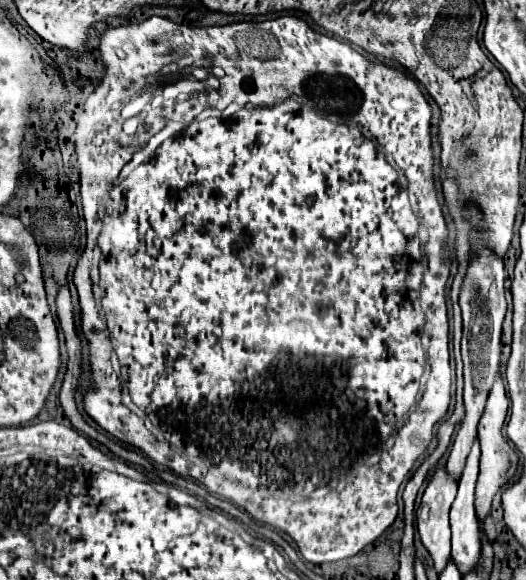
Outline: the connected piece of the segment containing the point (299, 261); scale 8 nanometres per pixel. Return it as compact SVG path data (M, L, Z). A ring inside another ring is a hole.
M152 16L152 18L148 18L148 20L144 20L144 22L140 22L140 24L128 24L128 26L118 26L118 28L110 28L110 30L106 30L106 32L104 32L104 34L102 34L102 40L100 40L100 52L102 52L102 58L104 58L104 64L106 64L106 74L104 74L104 78L102 78L102 82L100 82L100 86L98 86L98 88L96 88L96 90L94 90L94 94L92 94L92 96L90 96L90 98L88 98L88 100L86 100L86 102L84 102L84 106L82 106L82 112L80 112L80 120L78 120L78 128L76 128L76 134L74 134L74 140L76 140L76 152L78 152L78 170L80 170L80 196L82 196L82 206L83 206L83 216L84 216L84 218L86 218L86 228L88 228L88 246L86 246L86 252L84 252L84 254L82 254L82 258L80 258L80 260L78 260L78 266L76 266L76 272L74 272L74 275L73 275L73 282L74 282L74 284L76 284L76 288L78 288L78 296L80 296L80 306L82 306L82 330L84 330L84 336L86 336L86 338L88 338L88 342L90 342L90 362L92 362L92 372L94 372L94 382L96 382L96 390L94 390L94 392L88 392L88 394L86 394L86 398L84 398L84 410L86 410L86 412L88 412L88 414L90 414L90 416L92 416L92 420L94 420L94 422L96 422L96 424L98 424L98 426L102 426L102 428L104 428L104 430L106 430L106 432L108 432L108 434L112 434L112 436L114 436L114 438L118 438L118 440L120 440L120 442L124 442L124 444L130 444L130 446L136 446L136 448L140 448L140 450L142 450L142 452L144 452L144 454L146 454L146 456L148 456L148 458L152 458L152 460L154 460L154 462L156 462L156 464L160 464L160 466L166 466L166 468L170 468L170 470L172 470L172 472L176 472L176 474L180 474L180 476L182 476L182 477L186 477L186 478L190 478L190 479L192 479L192 480L194 480L194 481L196 481L196 482L198 482L198 483L200 483L200 484L202 484L202 485L204 485L204 486L206 486L206 488L208 488L208 490L210 490L210 492L212 492L212 494L220 494L220 496L224 496L224 498L226 498L226 500L230 500L230 502L234 502L234 504L236 504L236 506L240 506L240 508L244 508L244 510L246 510L246 512L248 512L248 514L250 514L250 516L252 516L252 518L256 518L256 520L260 520L260 522L264 522L264 524L268 524L268 526L272 526L272 528L276 528L276 530L280 530L280 532L286 532L286 534L288 534L288 536L290 536L290 538L292 538L292 540L294 540L294 542L296 542L296 546L298 546L298 550L300 550L300 554L302 554L302 556L304 556L304 560L308 560L308 562L312 562L312 564L324 564L324 562L336 562L336 560L342 560L342 558L348 558L348 556L354 556L354 554L358 554L358 552L360 552L360 550L362 550L362 548L364 548L364 546L368 546L368 544L370 544L370 542L374 542L374 540L376 540L376 538L378 538L378 536L380 536L380 534L382 534L382 532L384 532L384 530L386 530L386 528L388 528L388 526L390 526L390 524L392 524L392 522L394 522L394 520L396 520L396 514L398 514L398 504L396 504L396 494L398 494L398 486L400 486L400 484L402 484L402 480L404 480L404 476L406 476L406 474L408 474L408 472L410 472L410 468L412 468L412 466L414 466L414 462L416 462L416 458L418 458L418 456L420 456L420 454L424 454L424 450L426 450L426 446L428 446L428 444L430 444L430 440L432 440L432 430L434 430L434 427L435 427L435 425L436 425L436 423L437 423L437 422L438 422L438 421L439 421L439 420L442 420L442 419L443 419L443 418L444 418L444 417L445 417L445 415L446 415L446 414L447 414L447 411L448 411L448 408L449 408L449 405L450 405L450 400L451 400L451 383L452 383L452 372L451 372L451 367L450 367L450 351L449 351L449 323L448 323L448 315L447 315L447 305L446 305L446 300L444 300L444 284L446 284L446 280L448 280L448 278L449 278L449 276L450 276L450 262L452 262L452 254L450 254L450 248L448 248L448 246L446 246L446 240L448 240L448 230L446 230L446 222L444 222L444 216L442 216L442 208L440 208L440 204L438 204L438 198L436 198L436 190L434 190L434 180L432 180L432 150L430 150L430 116L432 116L432 110L430 110L430 104L428 104L428 102L426 102L426 98L424 98L424 96L422 96L422 92L420 92L420 90L418 90L418 86L416 86L416 82L414 82L414 80L410 80L410 78L406 78L406 76L404 76L404 74L402 74L402 72L398 72L398 70L394 70L394 68L390 68L390 66L386 66L386 64L382 64L382 62L372 62L372 60L368 60L368 58L364 58L364 56L362 56L362 54L360 54L360 52L356 52L356 50L354 50L354 48L352 48L352 46L350 46L350 44L346 44L346 42L340 42L340 40L336 40L336 38L332 38L332 36L326 36L326 34L318 34L318 32L314 32L314 30L312 30L312 28L310 28L310 26L308 26L308 24L306 24L306 22L304 22L304 20L300 20L300 18L296 18L296 16L280 16L280 18L274 18L274 20L264 20L264 22L256 22L256 24L254 24L254 22L252 22L252 24L248 24L248 22L238 22L238 24L228 24L228 26L214 26L214 28L188 28L188 26L182 26L182 24L174 24L174 22L172 22L172 20L168 20L168 18L162 18L162 16ZM209 58L210 58L210 59L211 59L211 73L212 73L212 74L213 74L213 75L209 75L209 71L208 71L208 70L207 70L207 69L206 69L206 67L207 67L207 66L208 66L208 59L209 59ZM168 120L180 120L180 122L186 122L186 123L191 123L191 122L192 122L192 121L202 121L202 122L192 122L192 124L190 124L190 126L188 126L188 128L186 128L186 130L182 130L182 132L180 132L180 134L176 134L176 136L172 136L172 138L168 138L168 140L166 140L166 142L164 142L164 144L160 144L160 146L158 146L158 150L156 150L156 154L154 154L154 158L152 158L152 160L150 160L150 159L151 159L151 157L149 157L149 156L148 156L148 157L147 157L147 156L144 156L144 157L143 157L143 156L142 156L142 150L140 150L140 148L144 148L144 146L146 146L146 142L148 142L148 140L150 140L150 138L152 138L152 134L156 134L156 132L160 132L160 130L162 130L162 128L164 128L164 126L166 126L166 122L168 122ZM386 154L388 154L388 156L392 156L392 160L394 160L394 162L396 162L396 166L398 166L398 168L400 168L400 170L399 170L399 169L398 169L398 168L397 168L397 169L396 169L396 168L394 168L394 166L395 166L395 165L392 165L392 166L390 166L390 164L388 164L388 160L386 160ZM102 202L103 202L103 206L104 206L104 208L103 208L103 209L104 209L104 226L102 226L102 223L101 223L101 222L100 222L100 214L98 214L98 212L100 212L100 210L101 210L101 209L102 209L102 208L100 208L100 206L102 206ZM92 257L93 257L93 259L102 259L102 264L100 264L100 263L99 263L99 266L98 266L98 268L99 268L99 271L100 271L100 281L99 281L99 283L98 283L98 284L97 284L97 285L95 285L95 286L94 286L94 285L93 285L93 283L92 283L92 280L90 280L90 264L92 264ZM418 300L420 300L420 306L422 306L422 310L424 310L424 312L426 312L426 324L424 324L424 314L420 314L420 306L416 306L416 302L418 302ZM113 346L114 346L114 352L116 352L116 354L118 354L118 360L120 360L120 364L122 364L122 382L126 382L126 388L128 388L128 392L130 392L130 398L132 398L132 402L134 402L134 404L136 404L136 406L138 406L138 408L140 408L140 410L144 410L144 412L146 412L146 416L148 416L148 418L150 418L150 420L152 420L152 424L154 424L154 426L156 426L156 430L160 430L160 436L156 436L156 434L152 434L152 432L150 432L150 430L148 430L148 428L146 428L146 426L144 426L144 420L142 420L142 418L140 418L140 416L136 416L136 414L134 414L134 412L130 412L130 408L128 408L128 406L124 406L124 402L122 402L122 398L120 398L120 391L121 391L121 384L120 384L120 380L119 380L119 379L118 379L118 377L117 377L117 375L116 375L116 374L114 374L114 370L112 370L112 364L111 364L111 361L110 361L110 354L112 354L112 350L113 350ZM392 432L394 432L394 444L392 444L392 448L390 448L390 450L380 450L380 448L386 448L386 442L388 442L388 438L390 438L390 436L392 436Z

